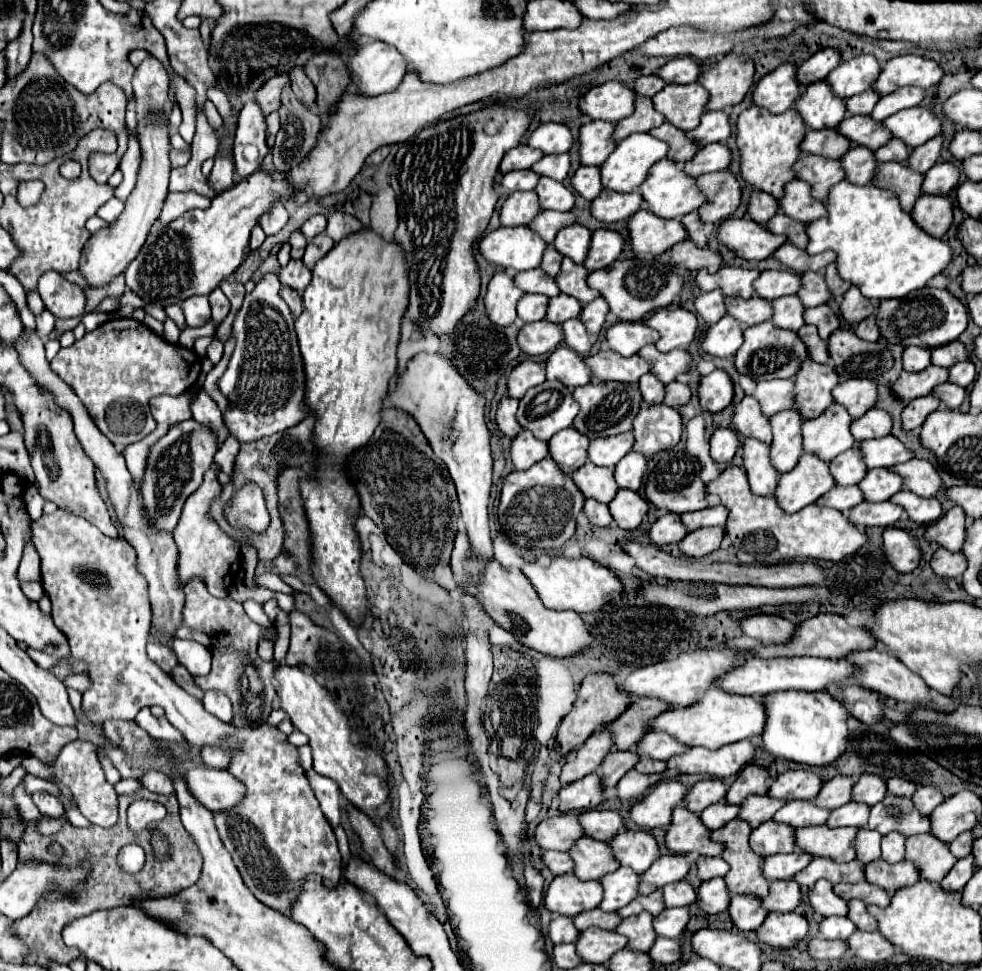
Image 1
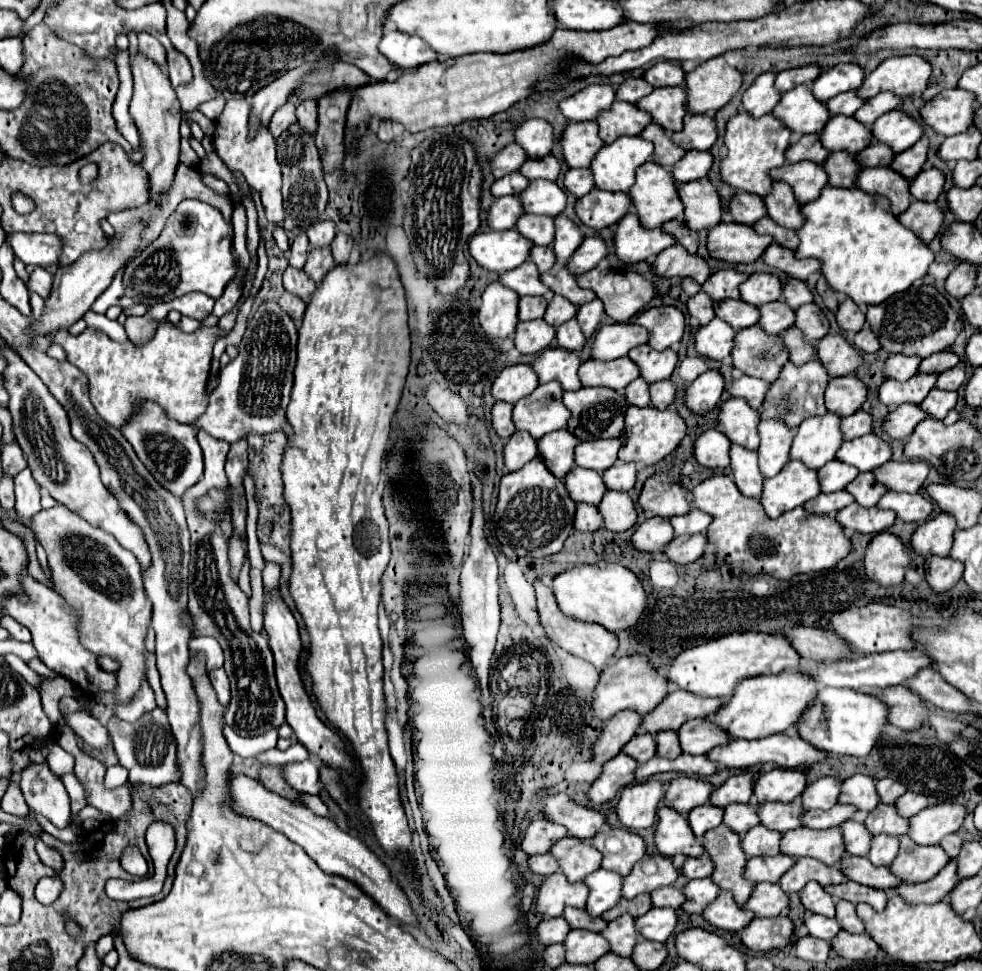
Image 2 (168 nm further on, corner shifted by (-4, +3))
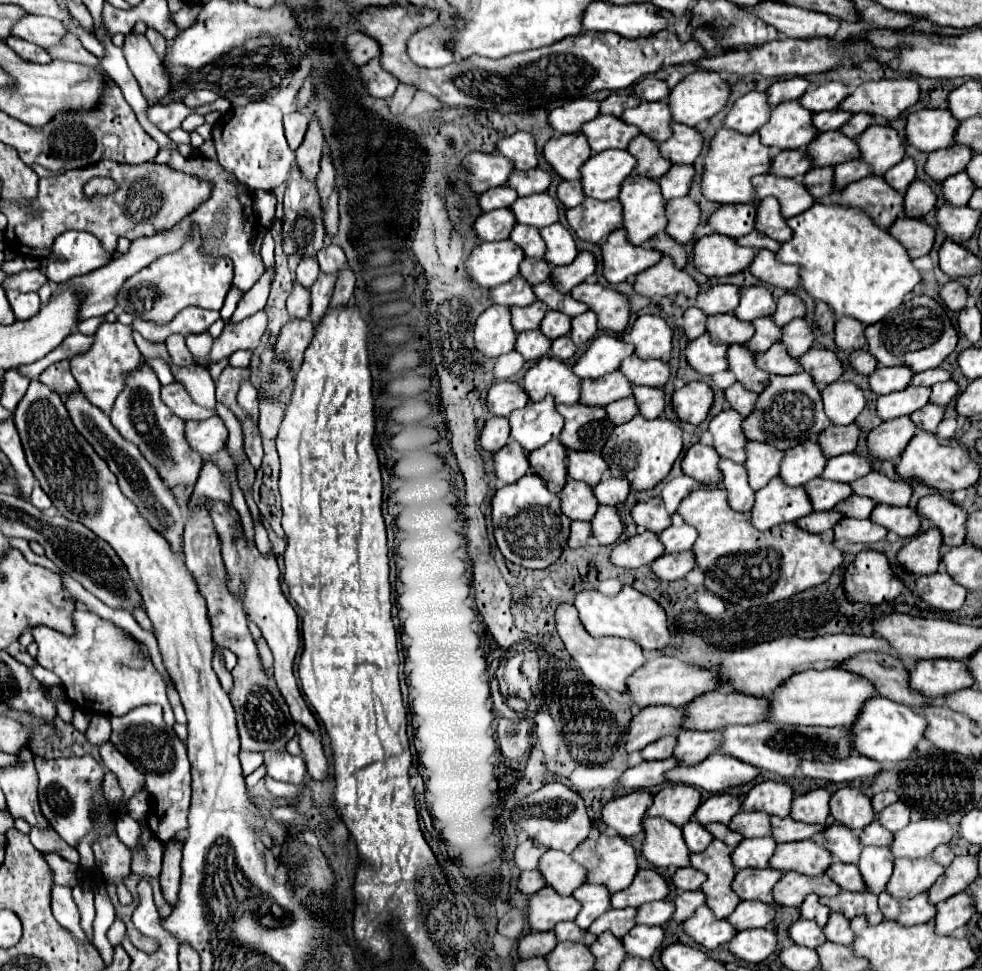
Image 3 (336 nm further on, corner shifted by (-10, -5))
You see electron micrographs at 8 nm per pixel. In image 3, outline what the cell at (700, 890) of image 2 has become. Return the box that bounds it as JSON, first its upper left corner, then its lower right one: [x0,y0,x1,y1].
[673,890,705,922]

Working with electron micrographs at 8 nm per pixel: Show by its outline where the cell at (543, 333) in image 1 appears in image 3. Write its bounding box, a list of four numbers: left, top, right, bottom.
[515,330,551,362]

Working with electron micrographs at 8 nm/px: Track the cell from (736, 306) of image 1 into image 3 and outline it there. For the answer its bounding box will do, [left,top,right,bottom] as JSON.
[707,314,753,344]

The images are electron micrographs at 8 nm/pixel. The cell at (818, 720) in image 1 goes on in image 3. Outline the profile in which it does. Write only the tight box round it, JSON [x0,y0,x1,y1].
[851,696,927,764]

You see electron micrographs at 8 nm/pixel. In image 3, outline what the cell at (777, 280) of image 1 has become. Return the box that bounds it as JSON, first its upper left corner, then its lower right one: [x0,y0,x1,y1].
[735,286,775,322]

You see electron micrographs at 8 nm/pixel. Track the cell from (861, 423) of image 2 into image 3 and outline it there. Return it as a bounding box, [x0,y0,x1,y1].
[817,424,859,458]

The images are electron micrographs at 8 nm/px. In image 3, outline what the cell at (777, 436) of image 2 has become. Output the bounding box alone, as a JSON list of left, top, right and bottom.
[743,442,783,490]

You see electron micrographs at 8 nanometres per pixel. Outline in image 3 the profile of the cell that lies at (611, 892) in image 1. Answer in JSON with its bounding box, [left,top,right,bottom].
[573,884,611,928]

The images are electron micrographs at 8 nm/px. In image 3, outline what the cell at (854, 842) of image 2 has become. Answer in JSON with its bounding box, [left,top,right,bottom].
[821,822,861,864]

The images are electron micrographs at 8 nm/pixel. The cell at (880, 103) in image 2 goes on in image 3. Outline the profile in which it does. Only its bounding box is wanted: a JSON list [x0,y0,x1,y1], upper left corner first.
[839,114,873,138]

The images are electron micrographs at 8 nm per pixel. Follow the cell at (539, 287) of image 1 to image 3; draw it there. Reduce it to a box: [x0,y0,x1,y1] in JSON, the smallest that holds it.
[489,276,537,306]

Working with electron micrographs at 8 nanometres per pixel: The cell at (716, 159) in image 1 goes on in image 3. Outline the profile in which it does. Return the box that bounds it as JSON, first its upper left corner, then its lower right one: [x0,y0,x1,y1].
[659,164,695,200]

